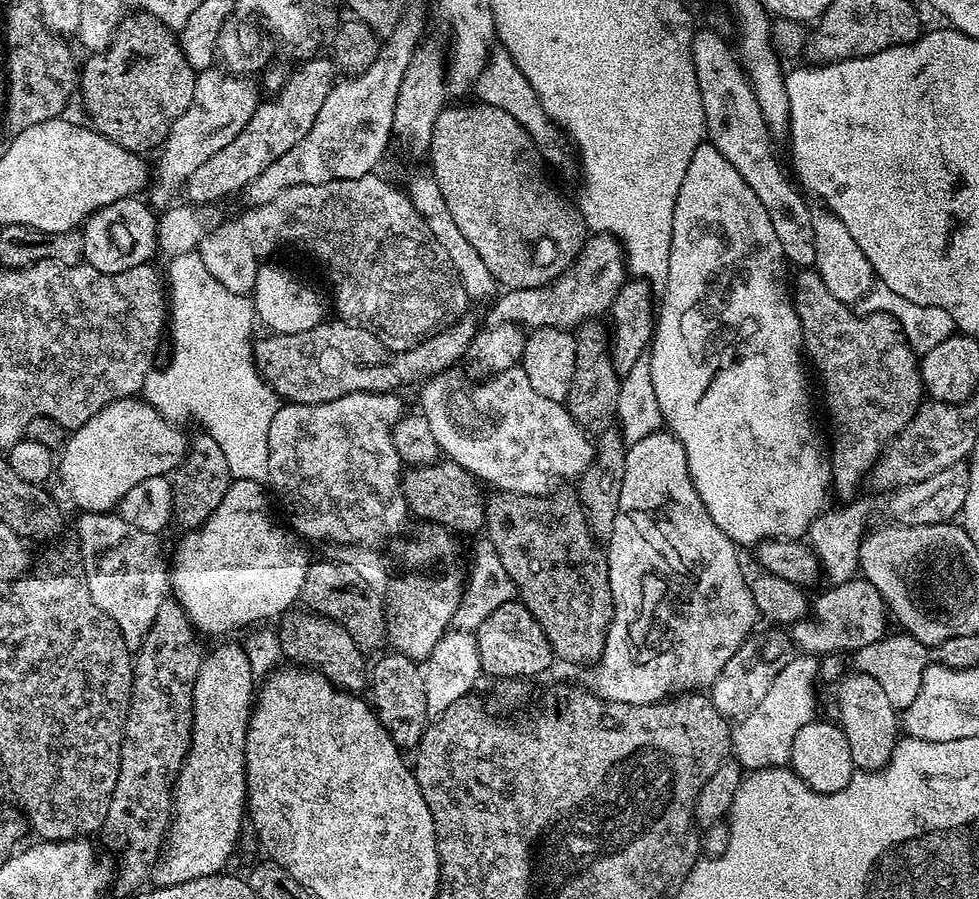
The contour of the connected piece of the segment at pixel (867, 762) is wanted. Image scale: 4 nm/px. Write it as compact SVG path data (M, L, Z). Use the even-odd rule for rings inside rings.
M849 671L836 689L836 708L840 711L838 725L850 744L855 767L866 772L885 768L898 739L898 712L892 708L885 691L870 674L854 671Z

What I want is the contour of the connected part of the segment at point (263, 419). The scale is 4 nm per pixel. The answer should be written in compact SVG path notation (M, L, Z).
M199 251L178 254L166 272L166 304L170 309L172 357L165 368L148 373L142 396L171 422L197 420L222 446L233 480L267 481L270 470L270 422L281 399L260 375L253 357L252 323L258 317L245 293L226 290L202 262Z

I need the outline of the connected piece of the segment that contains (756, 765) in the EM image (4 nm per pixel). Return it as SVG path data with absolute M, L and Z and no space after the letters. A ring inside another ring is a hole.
M798 654L779 667L771 689L752 713L737 719L732 729L733 757L747 771L785 767L791 758L791 748L796 733L817 715L814 682L817 681L818 662L808 654Z

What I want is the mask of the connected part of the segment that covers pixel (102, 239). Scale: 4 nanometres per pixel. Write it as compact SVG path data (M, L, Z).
M128 197L112 202L109 206L102 207L92 213L84 222L81 233L84 240L83 261L94 266L106 274L120 273L122 268L131 268L134 263L132 252L136 258L151 259L152 254L157 253L158 218L155 211L139 197Z

